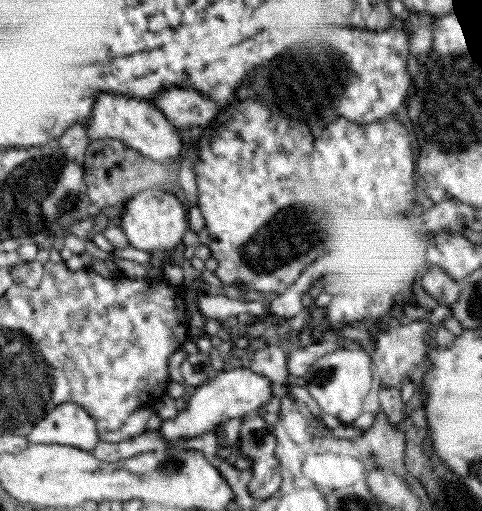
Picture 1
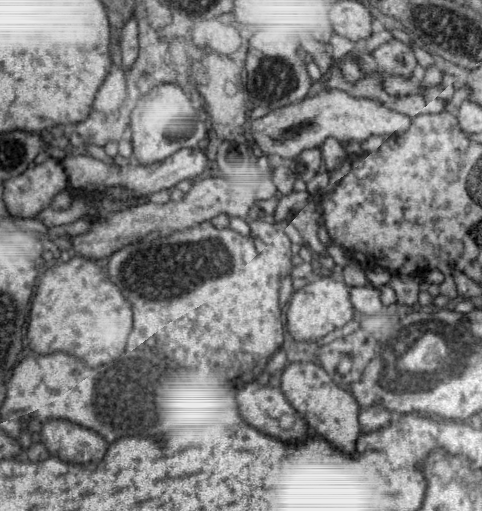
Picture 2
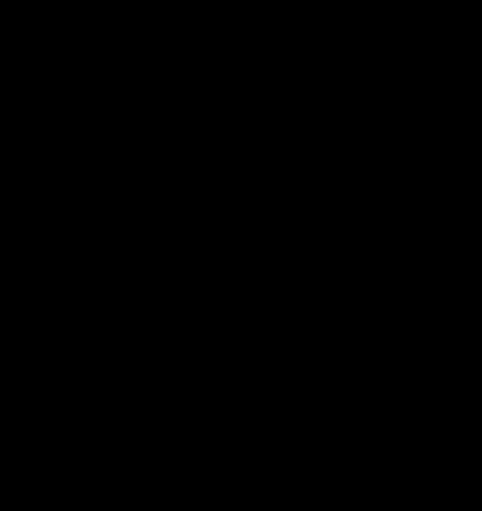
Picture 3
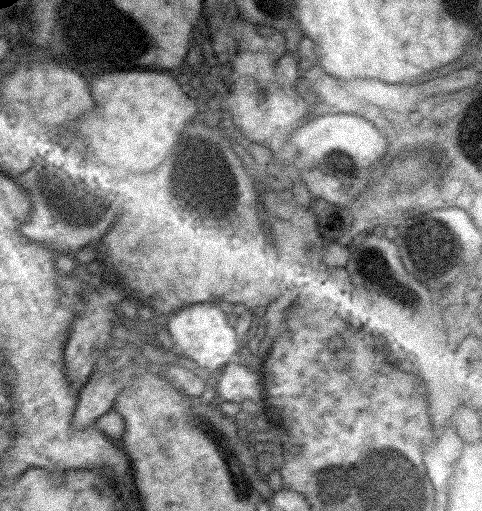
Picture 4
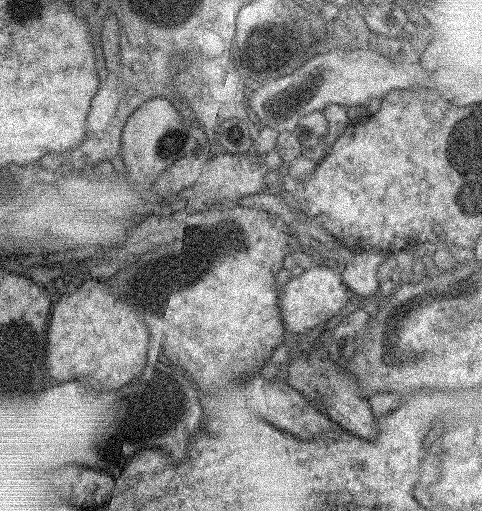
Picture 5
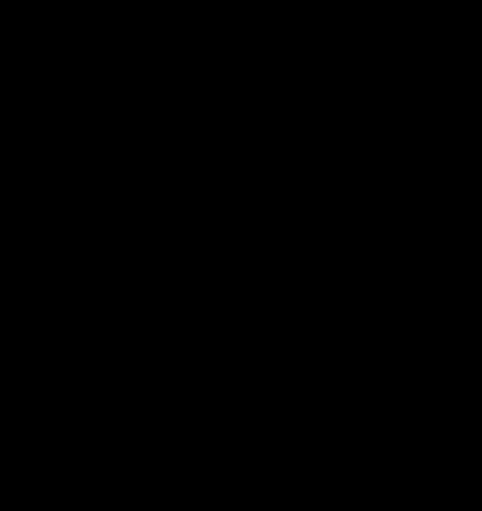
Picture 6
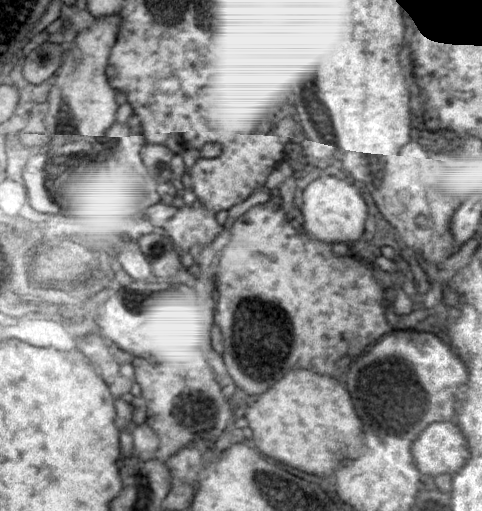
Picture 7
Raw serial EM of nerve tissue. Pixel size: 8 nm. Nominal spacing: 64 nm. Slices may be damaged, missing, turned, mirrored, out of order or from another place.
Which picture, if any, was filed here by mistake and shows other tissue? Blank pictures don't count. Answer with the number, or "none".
none

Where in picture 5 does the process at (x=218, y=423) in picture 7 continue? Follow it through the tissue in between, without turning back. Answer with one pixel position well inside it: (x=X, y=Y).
(x=118, y=206)

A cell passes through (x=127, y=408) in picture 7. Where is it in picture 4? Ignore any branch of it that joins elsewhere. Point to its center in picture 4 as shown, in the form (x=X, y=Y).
(x=305, y=50)

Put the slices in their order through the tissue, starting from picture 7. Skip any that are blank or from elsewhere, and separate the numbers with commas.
7, 4, 5, 2, 1

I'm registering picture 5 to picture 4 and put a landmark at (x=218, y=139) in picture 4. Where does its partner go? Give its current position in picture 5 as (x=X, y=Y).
(x=127, y=264)

